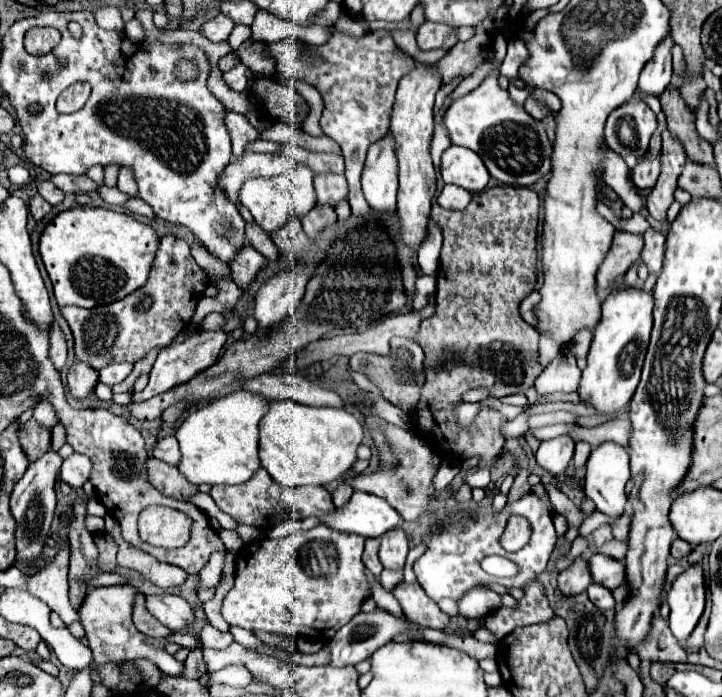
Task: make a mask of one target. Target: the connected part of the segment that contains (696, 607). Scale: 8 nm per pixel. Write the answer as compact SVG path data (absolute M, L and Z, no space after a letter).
M691 564L675 578L667 602L671 606L671 632L679 642L685 642L705 610L705 578L701 564Z

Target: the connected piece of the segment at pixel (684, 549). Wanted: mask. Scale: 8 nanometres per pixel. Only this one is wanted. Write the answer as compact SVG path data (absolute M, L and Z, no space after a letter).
M675 538L673 540L673 546L671 546L671 556L673 558L683 558L691 552L691 544L689 542L683 542L681 538Z

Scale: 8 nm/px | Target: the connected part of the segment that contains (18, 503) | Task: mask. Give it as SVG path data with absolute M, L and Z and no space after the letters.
M49 450L47 454L43 454L41 458L37 458L35 462L29 464L27 472L15 484L15 490L11 494L11 512L17 520L17 530L15 530L17 556L23 564L31 564L31 562L39 560L39 554L43 552L45 536L49 534L49 526L51 526L51 520L55 514L55 504L57 504L55 482L59 478L61 464L63 464L63 458L55 450Z

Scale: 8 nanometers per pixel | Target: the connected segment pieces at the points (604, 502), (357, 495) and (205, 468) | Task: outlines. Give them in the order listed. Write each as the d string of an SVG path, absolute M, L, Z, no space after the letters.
M603 442L591 450L587 460L587 478L585 478L585 494L597 504L597 510L609 516L621 516L627 506L625 484L629 480L629 452L617 442Z
M353 492L349 502L333 508L333 514L325 514L321 522L337 532L379 538L387 530L399 526L401 516L383 498L365 492Z
M233 392L227 394L221 400L213 400L205 404L203 408L191 412L185 422L175 432L175 438L179 440L181 448L181 460L177 468L191 484L243 484L247 482L257 468L261 468L259 456L257 456L257 444L259 444L259 420L265 416L269 408L269 402L263 396L255 396L251 392Z

